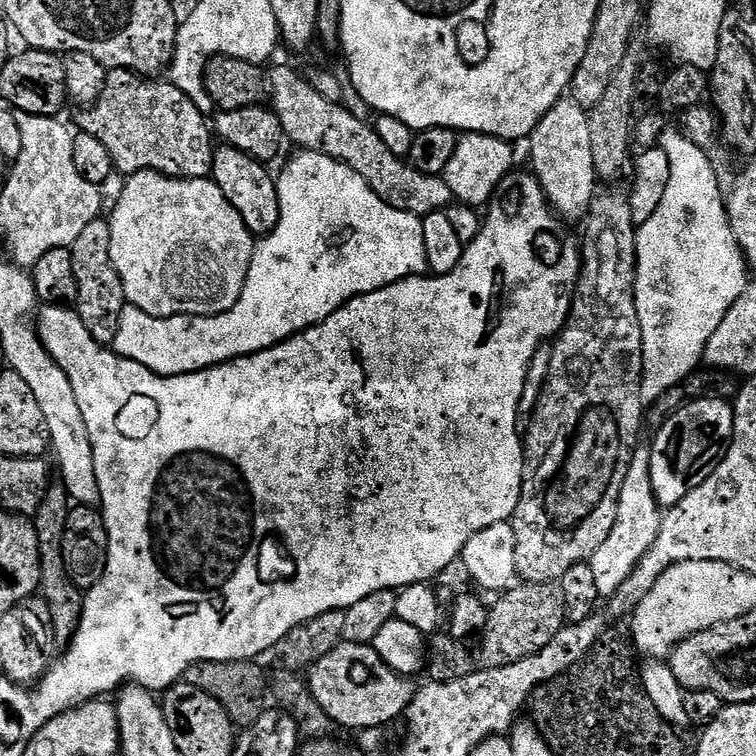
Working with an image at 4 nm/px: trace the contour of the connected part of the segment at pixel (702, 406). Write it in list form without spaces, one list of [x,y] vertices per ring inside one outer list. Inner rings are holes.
[[[692,400],[677,412],[671,413],[659,425],[656,441],[650,444],[652,465],[650,474],[654,482],[654,494],[661,509],[673,508],[690,490],[702,486],[710,474],[728,456],[734,434],[734,408],[727,400]]]

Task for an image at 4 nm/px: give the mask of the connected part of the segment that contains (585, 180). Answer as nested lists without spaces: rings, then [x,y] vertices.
[[[565,98],[559,100],[538,122],[533,130],[531,171],[536,181],[548,195],[557,216],[565,221],[583,221],[588,215],[588,207],[598,191],[598,181],[594,170],[594,154],[590,150],[590,122],[588,112],[577,100]]]

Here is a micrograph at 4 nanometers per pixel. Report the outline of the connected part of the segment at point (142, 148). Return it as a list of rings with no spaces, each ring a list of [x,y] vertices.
[[[125,68],[108,69],[104,93],[87,110],[80,110],[76,116],[76,128],[90,134],[110,150],[112,167],[121,177],[127,178],[135,172],[161,172],[179,180],[207,180],[212,174],[214,132],[209,117],[178,86],[171,82],[159,84],[156,78],[145,78]]]

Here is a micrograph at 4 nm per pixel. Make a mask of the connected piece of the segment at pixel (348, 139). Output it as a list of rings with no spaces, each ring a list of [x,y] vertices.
[[[276,68],[272,72],[272,76],[270,72],[270,100],[271,96],[270,107],[275,112],[278,122],[282,122],[285,137],[291,143],[293,140],[298,146],[297,149],[317,152],[339,160],[347,168],[357,172],[372,187],[374,194],[378,194],[378,198],[382,198],[382,202],[394,206],[394,210],[402,210],[423,218],[447,209],[453,203],[452,191],[443,176],[422,174],[413,168],[405,157],[390,154],[390,150],[383,144],[382,138],[378,138],[375,127],[369,121],[367,124],[362,117],[355,116],[348,108],[343,108],[343,103],[324,98],[318,90],[314,90],[314,86],[304,79],[299,71],[296,73],[292,68]]]

